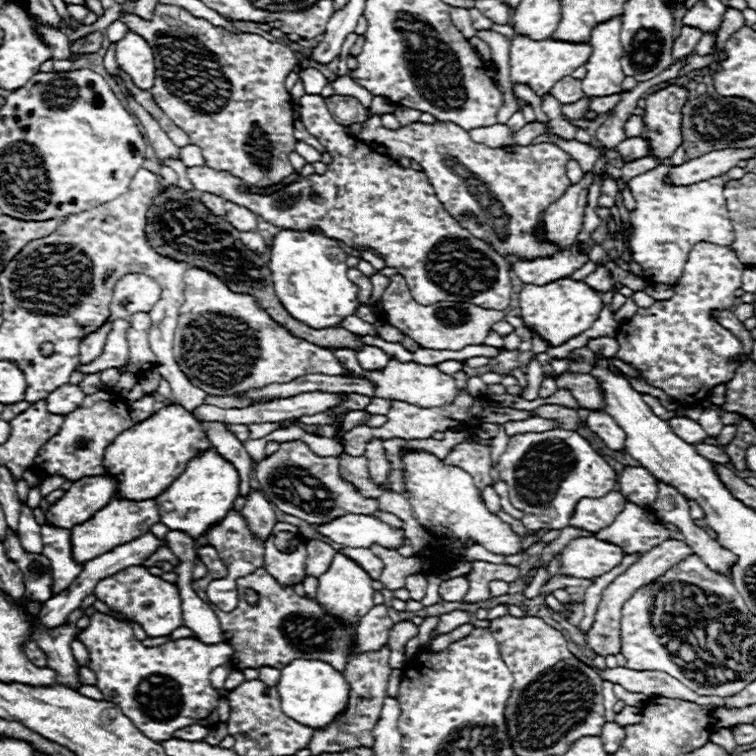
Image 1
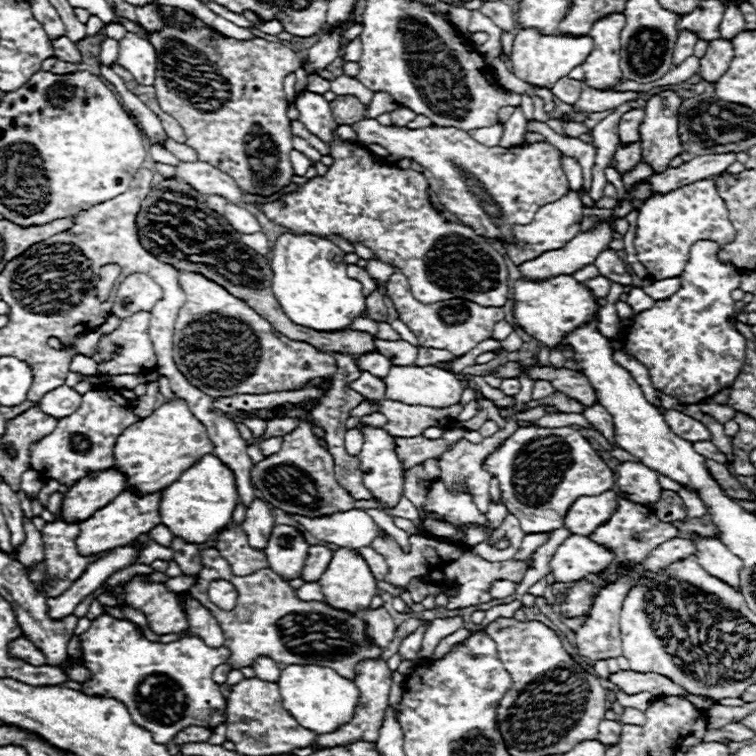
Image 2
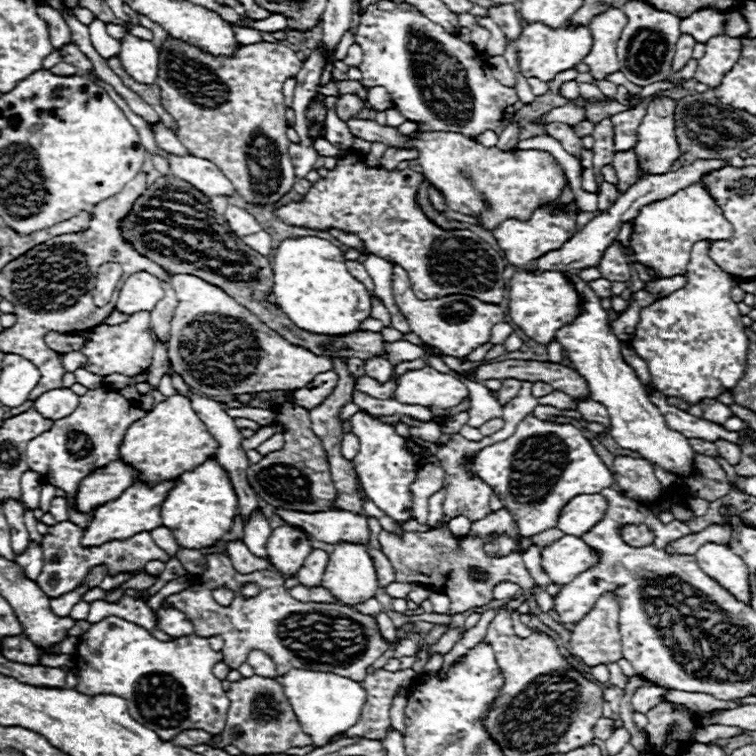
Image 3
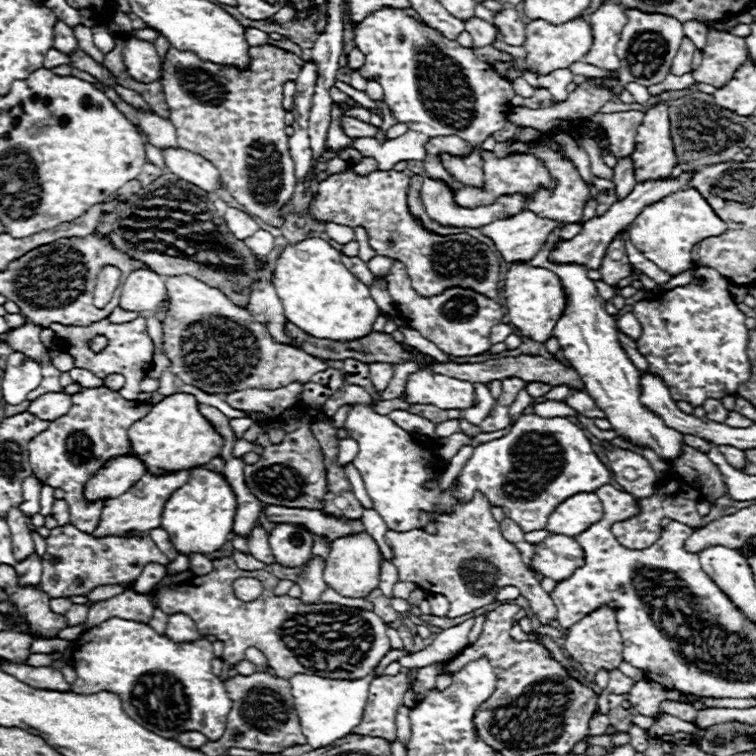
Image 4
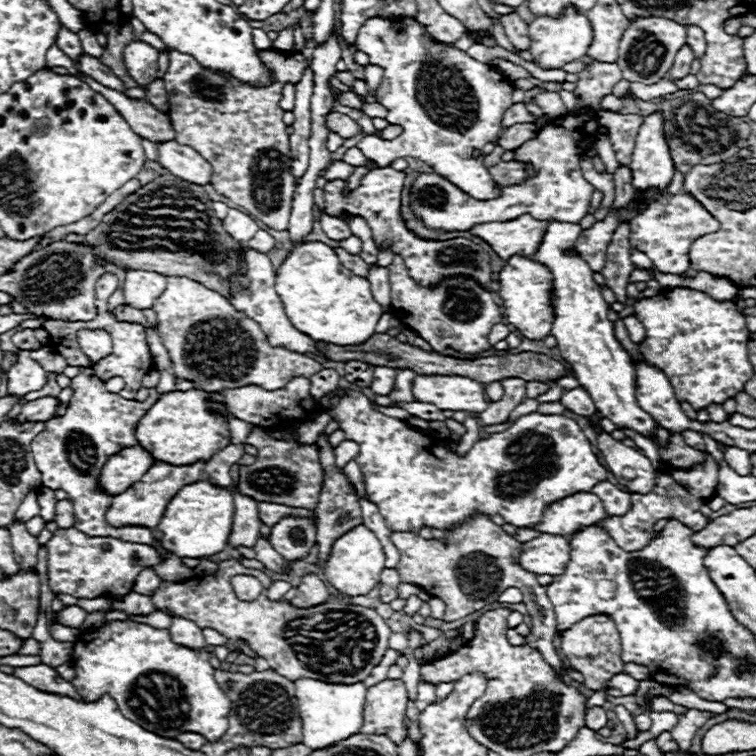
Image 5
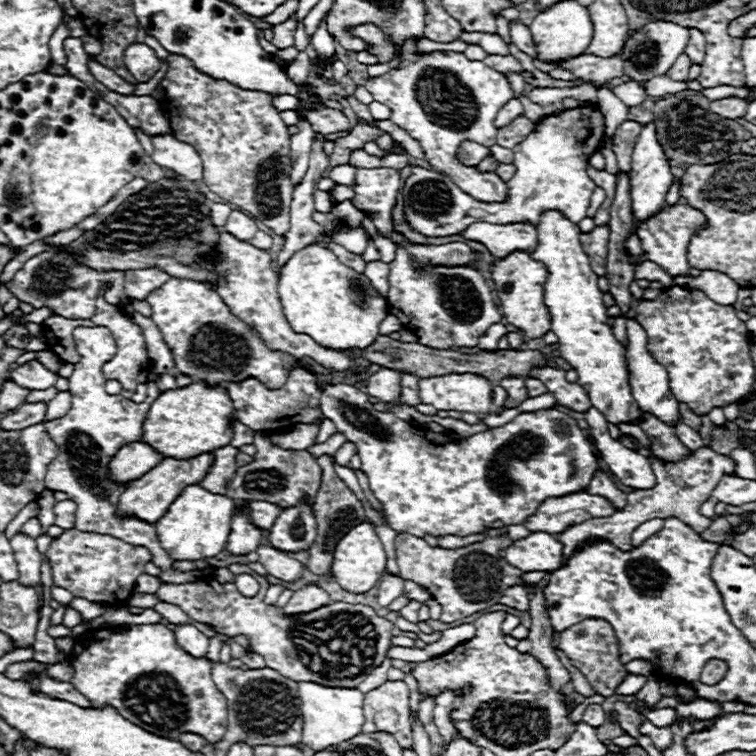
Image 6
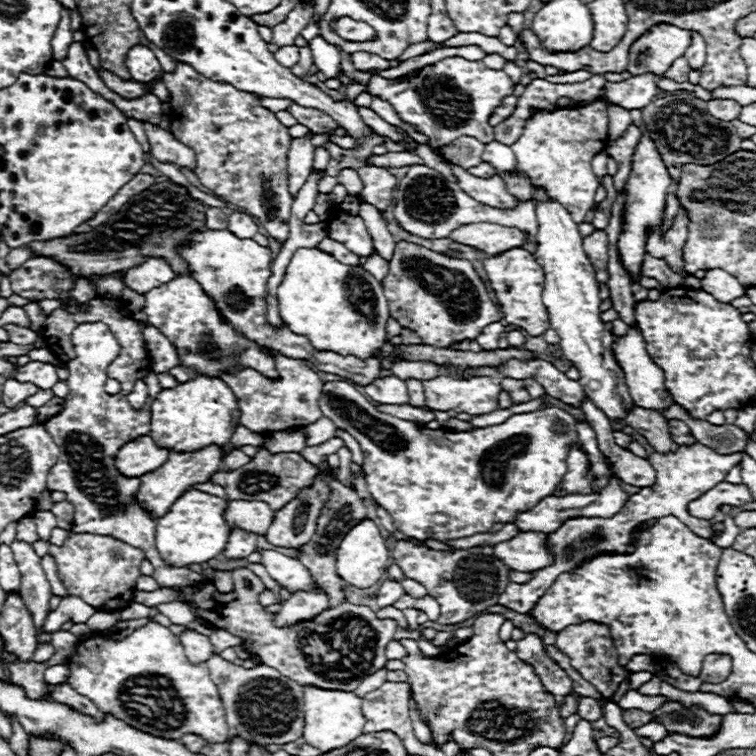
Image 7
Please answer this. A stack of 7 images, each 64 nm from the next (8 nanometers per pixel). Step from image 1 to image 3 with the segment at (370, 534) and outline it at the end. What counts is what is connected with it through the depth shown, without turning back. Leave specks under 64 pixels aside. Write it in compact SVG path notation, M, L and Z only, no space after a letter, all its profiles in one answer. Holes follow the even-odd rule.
M276 508L278 516L288 524L302 528L308 536L338 544L338 542L352 542L352 544L368 544L370 542L370 528L366 514L354 514L346 510L330 510L318 514L294 512Z

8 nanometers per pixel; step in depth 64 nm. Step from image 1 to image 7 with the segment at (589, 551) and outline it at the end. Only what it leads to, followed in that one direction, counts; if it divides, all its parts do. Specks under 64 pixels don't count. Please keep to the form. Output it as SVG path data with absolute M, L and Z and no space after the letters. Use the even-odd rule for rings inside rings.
M520 532L512 540L494 546L496 558L506 562L512 570L534 572L554 564L554 554L546 550L548 540L542 532Z

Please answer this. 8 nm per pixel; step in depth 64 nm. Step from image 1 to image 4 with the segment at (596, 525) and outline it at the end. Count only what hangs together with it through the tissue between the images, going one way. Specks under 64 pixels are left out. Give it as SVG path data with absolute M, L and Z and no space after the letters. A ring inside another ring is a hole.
M580 492L576 496L570 496L554 510L554 516L550 516L546 530L556 534L578 536L602 516L604 510L600 498L594 492Z

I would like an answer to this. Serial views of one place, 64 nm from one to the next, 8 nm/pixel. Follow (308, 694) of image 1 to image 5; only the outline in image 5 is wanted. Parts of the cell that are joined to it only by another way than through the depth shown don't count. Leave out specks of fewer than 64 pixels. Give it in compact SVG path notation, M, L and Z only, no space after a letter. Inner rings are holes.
M298 678L294 680L294 686L296 686L296 700L298 700L298 712L302 718L306 746L310 746L312 750L328 748L360 732L360 726L364 720L362 712L364 712L364 702L366 702L364 682L328 684L314 678Z

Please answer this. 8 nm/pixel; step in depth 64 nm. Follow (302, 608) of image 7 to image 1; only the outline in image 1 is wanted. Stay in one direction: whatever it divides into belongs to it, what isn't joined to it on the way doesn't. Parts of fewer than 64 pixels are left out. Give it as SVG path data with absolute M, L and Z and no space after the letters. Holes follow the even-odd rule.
M310 538L306 540L306 550L308 550L308 556L306 556L306 574L308 576L322 576L330 564L332 564L332 558L336 554L336 550L322 542L320 538Z

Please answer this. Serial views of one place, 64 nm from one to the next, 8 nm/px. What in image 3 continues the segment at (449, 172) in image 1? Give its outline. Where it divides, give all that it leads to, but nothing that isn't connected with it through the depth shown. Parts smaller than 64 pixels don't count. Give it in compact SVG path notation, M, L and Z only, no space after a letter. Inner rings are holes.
M360 118L350 120L348 128L356 138L368 142L382 142L396 148L416 148L416 160L426 172L426 182L442 192L448 208L468 216L478 216L484 230L494 230L508 218L528 220L536 208L556 200L566 186L564 172L556 164L556 158L544 150L514 148L510 152L502 152L496 146L486 148L460 132L422 132L418 138L414 138L412 134L400 134L396 128L380 126L374 120Z

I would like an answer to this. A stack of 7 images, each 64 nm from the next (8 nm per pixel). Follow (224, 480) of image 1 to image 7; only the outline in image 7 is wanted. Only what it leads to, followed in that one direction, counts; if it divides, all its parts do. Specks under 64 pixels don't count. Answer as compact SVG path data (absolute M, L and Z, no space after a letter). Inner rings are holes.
M194 488L186 490L178 498L178 502L172 504L168 514L158 518L156 542L158 542L158 550L162 558L168 564L178 566L178 568L186 564L202 564L202 562L216 558L224 550L228 542L228 534L230 534L230 526L224 520L226 504L228 500L224 498L212 496L212 494L194 490Z

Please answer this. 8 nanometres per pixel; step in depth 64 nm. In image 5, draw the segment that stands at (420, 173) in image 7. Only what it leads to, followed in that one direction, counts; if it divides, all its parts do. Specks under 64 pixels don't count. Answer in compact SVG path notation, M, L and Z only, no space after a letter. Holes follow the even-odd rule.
M568 114L556 118L554 122L546 124L536 138L528 140L520 148L516 148L516 158L522 162L530 162L538 174L530 178L522 186L510 186L502 190L502 194L494 200L474 200L468 194L460 192L452 182L438 174L420 174L412 186L412 208L414 212L426 222L430 228L438 230L470 230L482 222L498 222L518 218L518 214L530 214L538 220L564 220L578 224L590 206L590 196L594 186L590 186L580 172L580 158L578 152L584 152L598 134L598 122L592 114Z

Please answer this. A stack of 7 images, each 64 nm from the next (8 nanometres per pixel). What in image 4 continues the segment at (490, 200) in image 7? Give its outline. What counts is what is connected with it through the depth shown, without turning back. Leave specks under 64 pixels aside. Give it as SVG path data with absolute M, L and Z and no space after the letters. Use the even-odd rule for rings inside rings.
M384 6L366 16L356 28L356 46L366 56L360 74L382 84L386 106L396 120L408 124L408 134L396 140L384 140L382 144L378 140L356 140L352 144L362 156L376 158L380 170L392 170L400 160L424 160L424 142L438 134L458 134L472 146L480 146L486 136L504 128L516 94L512 84L478 60L472 48L444 38L418 20L412 8L394 10ZM472 154L466 160L458 160L458 158L448 158L446 162L442 162L446 166L446 170L450 170L450 174L454 174L454 178L458 178L458 182L466 182L472 186L482 184L482 160Z

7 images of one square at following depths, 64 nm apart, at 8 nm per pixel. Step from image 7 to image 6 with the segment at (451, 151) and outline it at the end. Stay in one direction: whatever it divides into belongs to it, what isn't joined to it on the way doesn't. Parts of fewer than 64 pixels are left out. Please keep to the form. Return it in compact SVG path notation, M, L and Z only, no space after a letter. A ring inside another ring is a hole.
M464 142L460 146L460 152L458 152L458 158L460 162L466 162L466 164L478 164L482 158L486 158L490 154L490 148L484 148L484 146L478 146L474 142Z

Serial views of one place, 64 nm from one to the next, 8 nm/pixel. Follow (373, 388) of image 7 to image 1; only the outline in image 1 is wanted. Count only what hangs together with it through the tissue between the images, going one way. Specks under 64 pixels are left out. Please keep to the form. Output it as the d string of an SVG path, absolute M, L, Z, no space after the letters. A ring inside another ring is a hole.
M364 346L358 350L358 362L364 370L380 370L382 366L386 366L388 360L390 356L376 346Z

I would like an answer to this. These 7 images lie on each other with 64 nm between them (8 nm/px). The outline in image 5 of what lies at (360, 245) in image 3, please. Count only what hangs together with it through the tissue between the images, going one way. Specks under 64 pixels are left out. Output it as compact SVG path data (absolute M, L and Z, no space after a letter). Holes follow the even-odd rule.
M322 214L320 222L322 222L322 230L324 230L326 236L332 238L332 240L338 240L338 242L340 242L340 240L352 236L350 226L348 226L346 222L342 222L340 218L332 218L332 216L328 216L328 214Z

